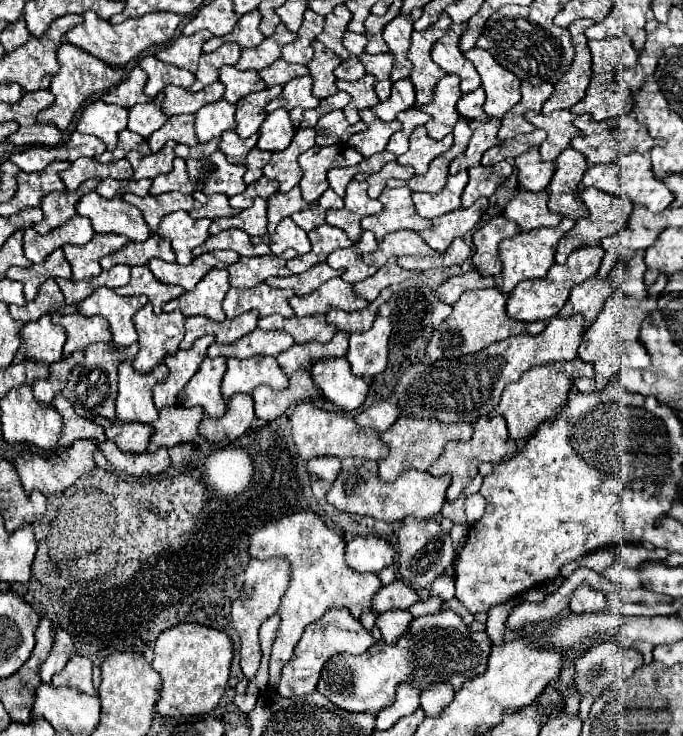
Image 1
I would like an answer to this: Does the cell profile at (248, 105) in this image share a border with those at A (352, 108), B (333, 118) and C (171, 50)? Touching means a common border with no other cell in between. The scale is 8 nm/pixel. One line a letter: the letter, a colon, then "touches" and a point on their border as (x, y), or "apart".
A: apart
B: apart
C: apart

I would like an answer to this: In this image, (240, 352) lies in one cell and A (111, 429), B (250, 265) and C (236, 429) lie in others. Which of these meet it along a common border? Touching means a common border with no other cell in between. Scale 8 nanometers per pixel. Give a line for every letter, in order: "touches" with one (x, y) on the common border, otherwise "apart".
A: apart
B: apart
C: apart

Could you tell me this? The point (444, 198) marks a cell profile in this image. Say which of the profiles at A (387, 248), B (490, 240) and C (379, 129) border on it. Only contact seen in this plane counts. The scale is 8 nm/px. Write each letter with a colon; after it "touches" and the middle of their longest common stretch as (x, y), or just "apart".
A: apart
B: apart
C: apart

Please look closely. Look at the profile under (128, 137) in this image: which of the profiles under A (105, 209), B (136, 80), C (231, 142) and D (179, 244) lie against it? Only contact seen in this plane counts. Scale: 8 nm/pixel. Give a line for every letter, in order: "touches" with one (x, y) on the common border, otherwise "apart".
A: apart
B: apart
C: apart
D: apart

